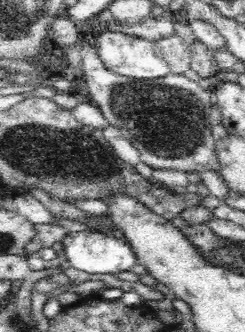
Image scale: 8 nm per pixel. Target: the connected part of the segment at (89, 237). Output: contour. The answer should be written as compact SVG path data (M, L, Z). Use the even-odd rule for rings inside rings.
M101 232L69 233L62 241L67 265L86 273L118 273L136 265L136 254L124 239Z

